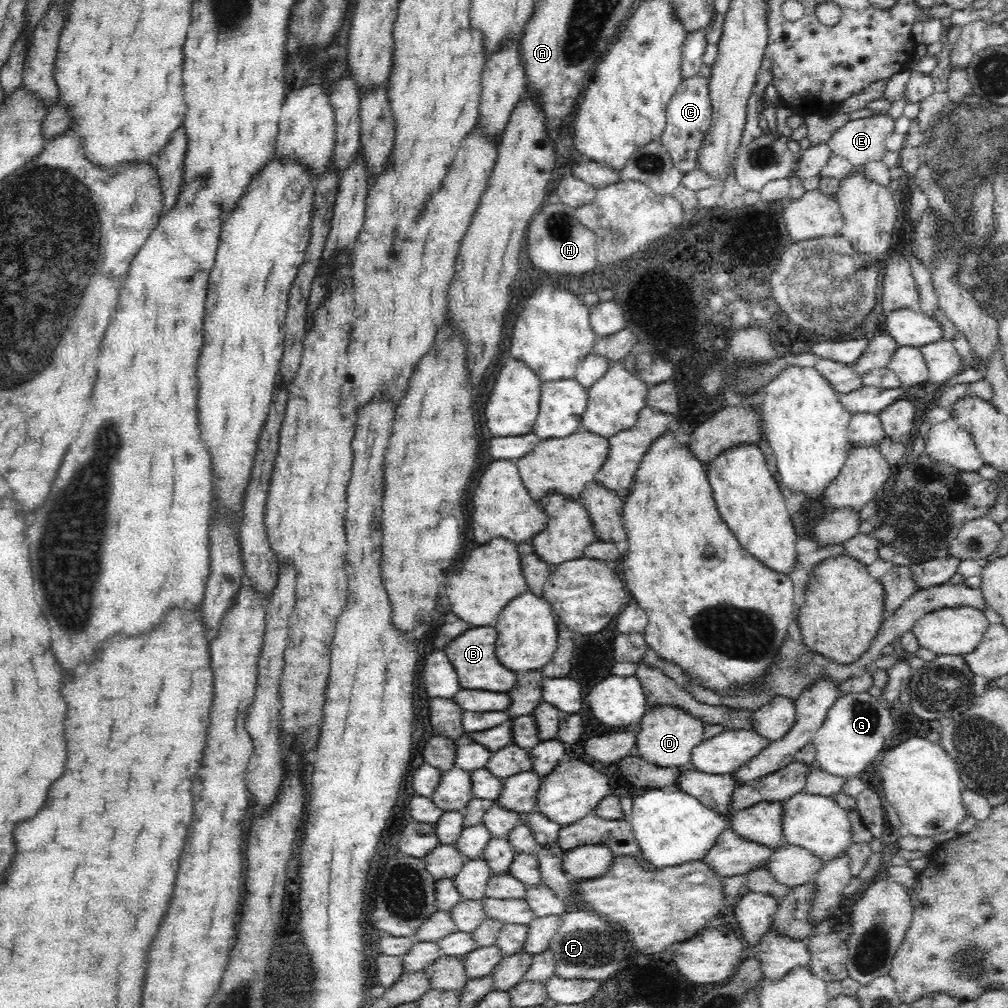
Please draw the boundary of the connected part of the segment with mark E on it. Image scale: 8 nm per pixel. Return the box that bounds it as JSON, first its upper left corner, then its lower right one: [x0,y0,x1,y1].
[826,112,895,167]

